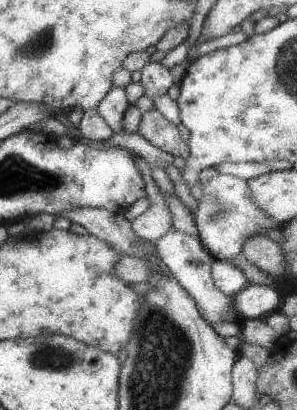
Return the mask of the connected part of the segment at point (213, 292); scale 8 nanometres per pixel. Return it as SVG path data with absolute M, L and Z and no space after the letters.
M179 230L168 231L163 237L155 241L156 254L160 258L166 272L170 273L179 282L179 285L195 300L200 314L207 323L221 323L229 319L232 298L219 291L213 281L211 269L215 258L212 253L201 243L199 237L193 237Z

